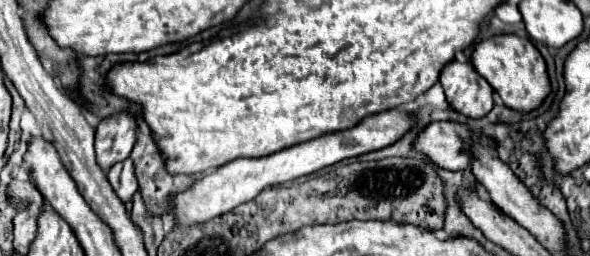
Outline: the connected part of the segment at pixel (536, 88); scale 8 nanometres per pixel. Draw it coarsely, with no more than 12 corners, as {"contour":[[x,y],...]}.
{"contour":[[496,35],[472,65],[518,113],[550,93],[546,61],[530,39]]}

